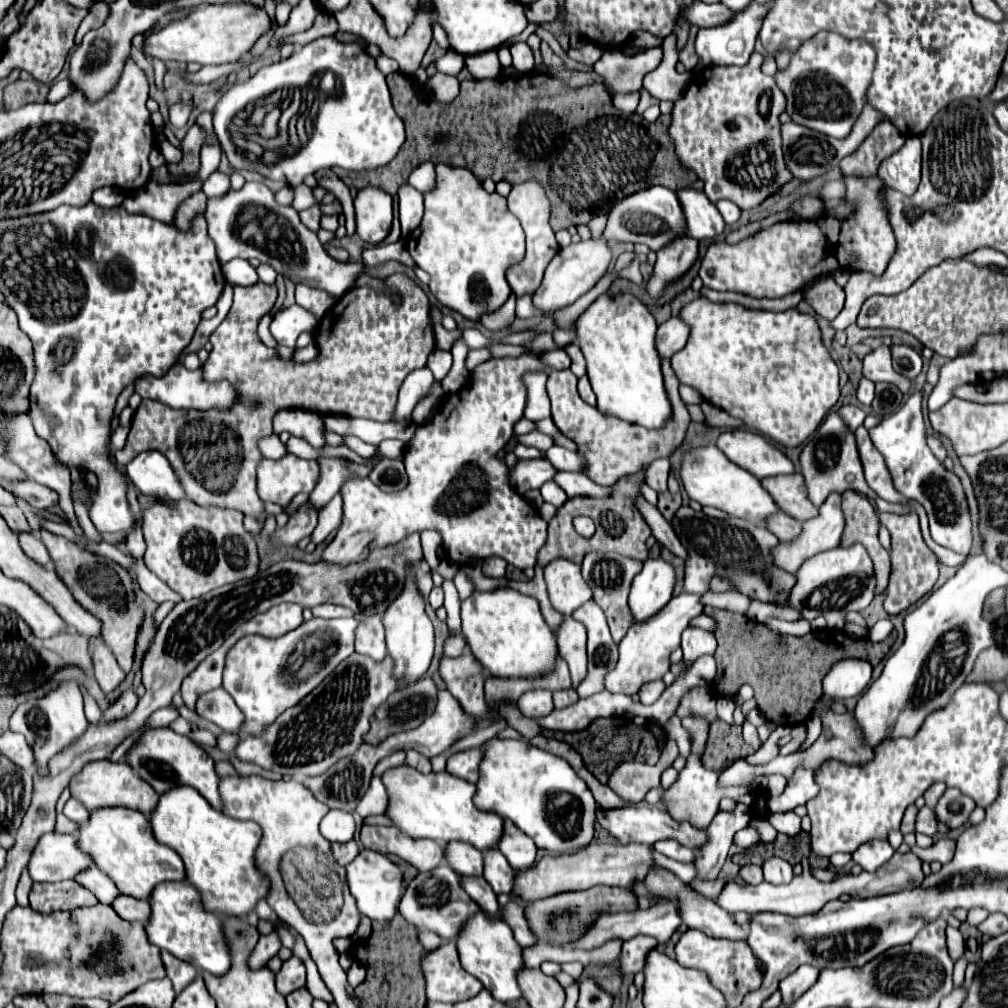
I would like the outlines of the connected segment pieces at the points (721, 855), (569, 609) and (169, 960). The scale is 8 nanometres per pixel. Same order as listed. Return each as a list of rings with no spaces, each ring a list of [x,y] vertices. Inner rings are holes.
[[[736,804],[732,812],[718,812],[708,826],[708,846],[704,848],[702,856],[696,858],[698,878],[700,880],[714,880],[728,856],[732,846],[732,838],[738,830],[750,824],[750,808],[746,804]]]
[[[566,558],[552,560],[544,568],[544,580],[548,584],[552,606],[562,614],[572,614],[592,598],[592,590],[580,574],[580,564],[568,562]]]
[[[162,950],[160,954],[162,954],[162,962],[164,962],[164,968],[166,968],[166,974],[168,974],[170,982],[174,984],[174,992],[180,994],[194,980],[198,970],[194,966],[188,966],[188,962],[174,958],[166,950]]]

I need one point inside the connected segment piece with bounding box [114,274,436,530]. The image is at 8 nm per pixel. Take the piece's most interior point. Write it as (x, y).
(368, 344)

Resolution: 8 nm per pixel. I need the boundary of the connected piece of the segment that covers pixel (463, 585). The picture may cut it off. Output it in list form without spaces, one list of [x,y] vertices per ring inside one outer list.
[[[458,570],[458,574],[454,576],[454,584],[456,584],[456,588],[458,588],[458,594],[460,594],[460,600],[462,600],[462,602],[476,592],[476,586],[472,584],[470,576],[464,574],[462,570]]]

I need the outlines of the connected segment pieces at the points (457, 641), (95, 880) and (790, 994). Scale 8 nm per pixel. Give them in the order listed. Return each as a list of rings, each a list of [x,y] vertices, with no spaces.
[[[460,634],[460,636],[450,636],[444,644],[444,652],[446,656],[450,658],[458,658],[464,654],[464,648],[466,648],[466,638]]]
[[[92,866],[86,872],[78,874],[76,882],[80,882],[82,886],[86,886],[102,904],[112,904],[114,898],[116,898],[116,894],[122,894],[116,888],[116,884],[102,870],[98,870],[96,866]]]
[[[800,966],[794,974],[786,976],[780,982],[780,992],[782,992],[782,1004],[790,1004],[798,996],[802,996],[810,986],[814,986],[820,970],[814,966]]]

